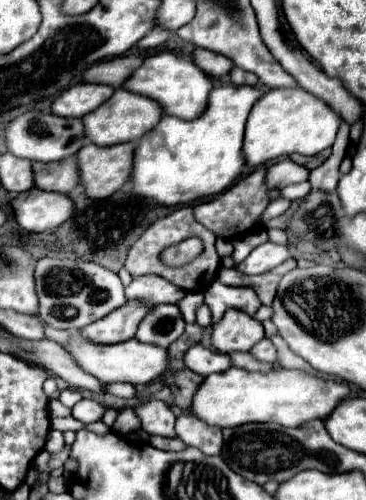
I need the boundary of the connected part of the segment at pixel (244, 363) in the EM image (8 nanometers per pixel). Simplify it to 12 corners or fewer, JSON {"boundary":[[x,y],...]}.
{"boundary":[[248,352],[228,354],[232,366],[268,372],[276,364],[258,362]]}

